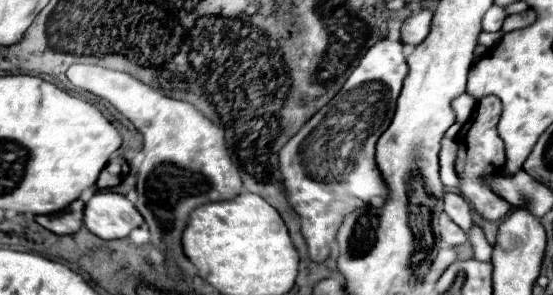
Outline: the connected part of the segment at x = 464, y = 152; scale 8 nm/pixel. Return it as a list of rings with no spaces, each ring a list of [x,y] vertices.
[[[485,96],[481,102],[477,102],[475,112],[471,114],[471,118],[463,124],[461,132],[457,134],[457,144],[459,144],[459,152],[457,152],[457,162],[455,162],[455,172],[459,176],[459,192],[471,200],[471,204],[475,206],[475,210],[487,218],[487,220],[499,220],[503,218],[509,210],[511,204],[505,202],[503,198],[499,198],[497,194],[493,194],[485,184],[483,178],[485,174],[493,174],[499,172],[501,166],[505,164],[505,148],[503,148],[503,140],[497,134],[497,122],[501,118],[501,100],[497,100],[495,96]]]

